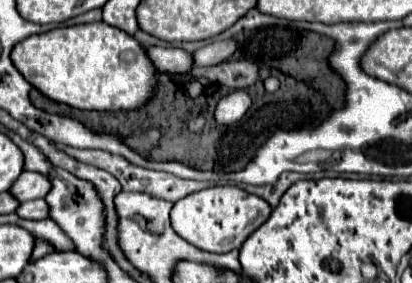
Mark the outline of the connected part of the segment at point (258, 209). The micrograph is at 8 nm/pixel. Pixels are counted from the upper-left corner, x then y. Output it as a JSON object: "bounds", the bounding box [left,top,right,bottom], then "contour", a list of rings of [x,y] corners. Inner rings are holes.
{"bounds":[171,185,271,253],"contour":[[[217,185],[187,195],[171,209],[171,227],[179,237],[209,253],[229,253],[239,249],[243,241],[259,229],[271,215],[269,203],[261,197],[245,193],[237,185]]]}

